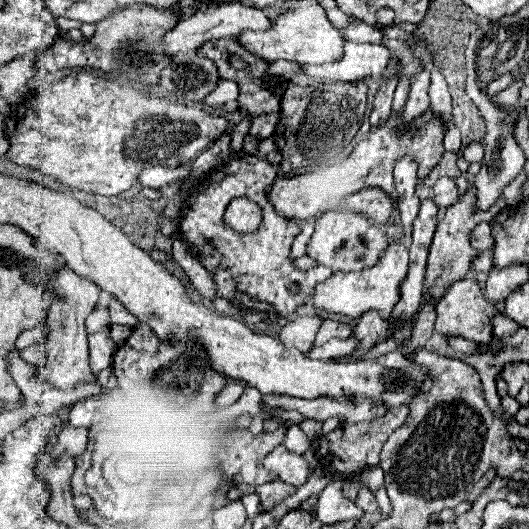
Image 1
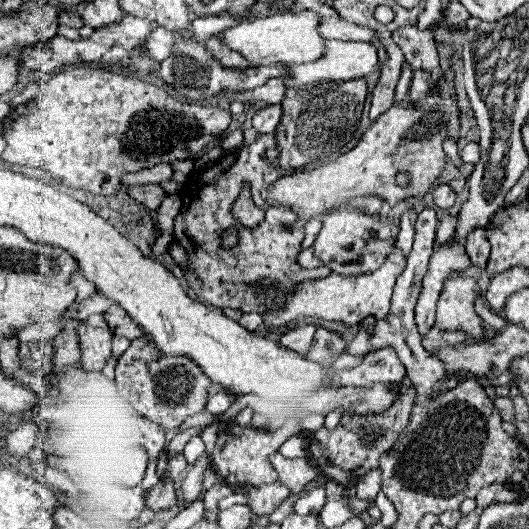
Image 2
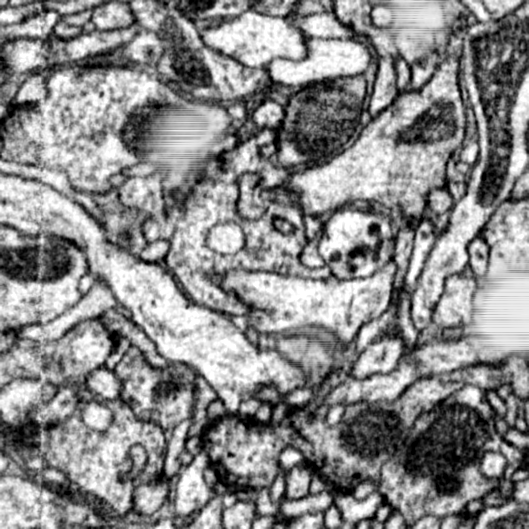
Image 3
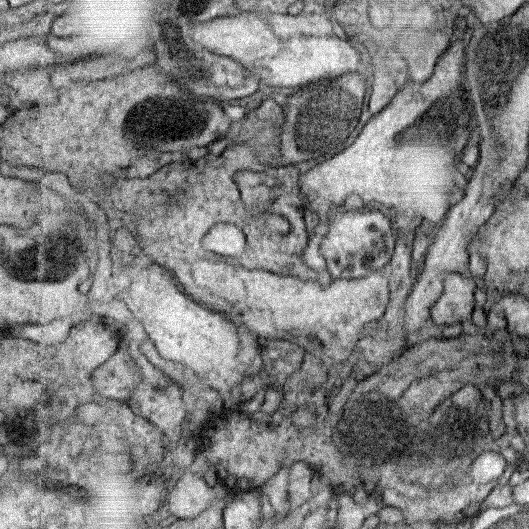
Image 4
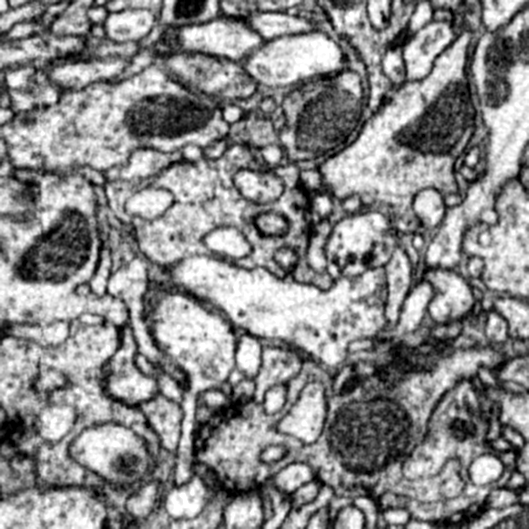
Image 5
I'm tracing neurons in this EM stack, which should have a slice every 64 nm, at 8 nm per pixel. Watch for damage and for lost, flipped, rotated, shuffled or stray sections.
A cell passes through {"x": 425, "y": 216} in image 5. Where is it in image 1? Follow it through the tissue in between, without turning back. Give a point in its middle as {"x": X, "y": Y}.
{"x": 446, "y": 191}

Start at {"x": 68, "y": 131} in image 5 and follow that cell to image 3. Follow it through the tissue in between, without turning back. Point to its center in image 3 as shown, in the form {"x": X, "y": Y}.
{"x": 97, "y": 121}

